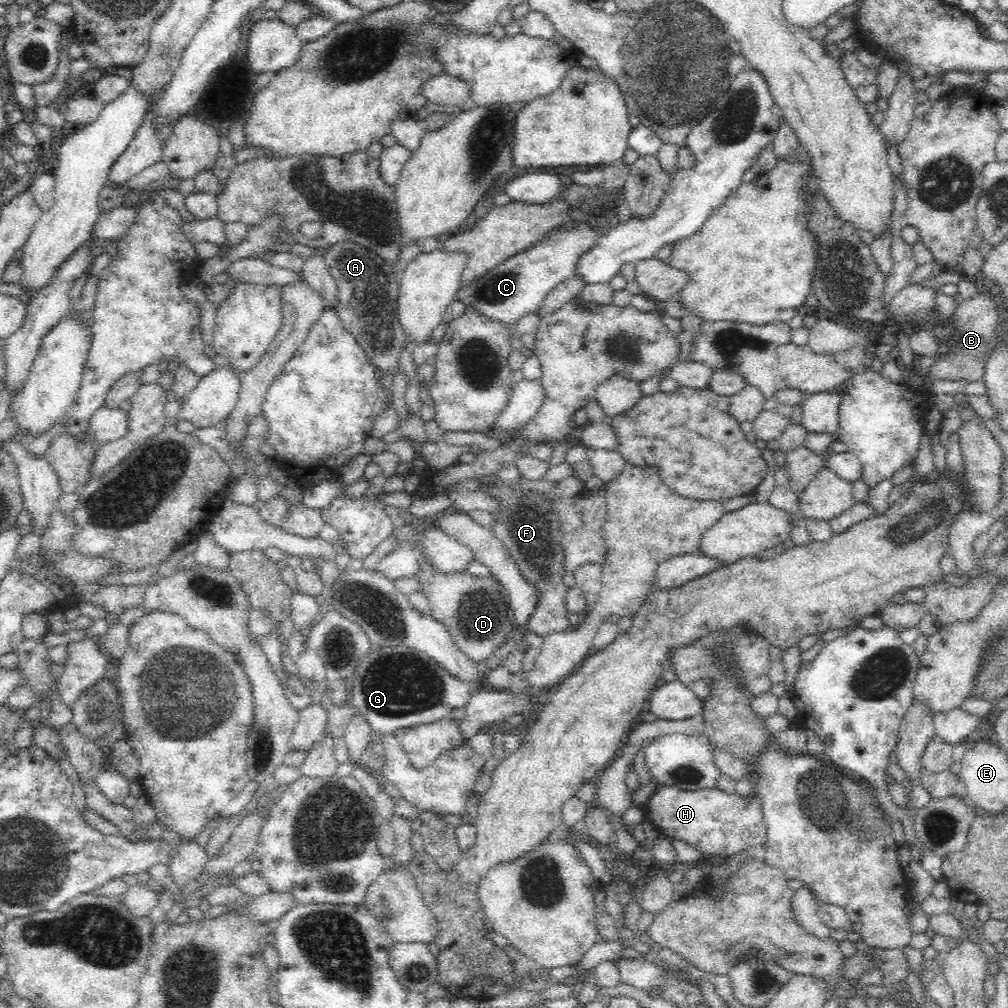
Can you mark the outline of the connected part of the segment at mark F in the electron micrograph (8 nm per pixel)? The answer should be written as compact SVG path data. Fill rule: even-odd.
M497 477L482 479L479 490L488 499L497 502L495 511L490 513L494 524L489 531L500 541L506 555L516 564L517 571L525 582L531 584L535 590L537 601L529 616L527 630L542 637L571 630L565 607L568 588L562 581L565 576L562 521L560 515L554 511L552 499L546 492L510 488L508 484L504 484L504 480Z

